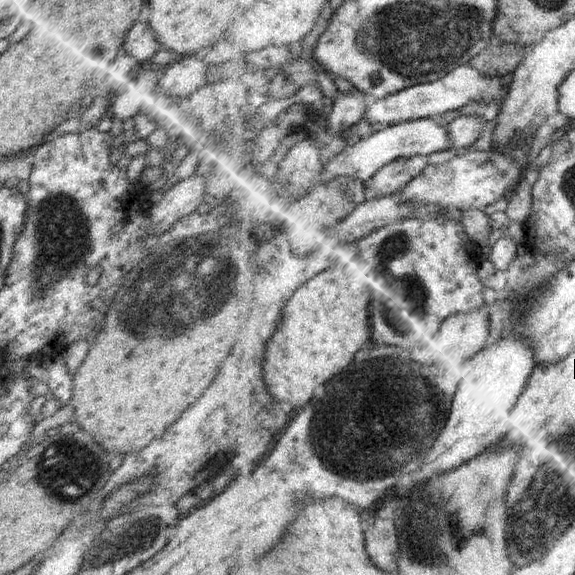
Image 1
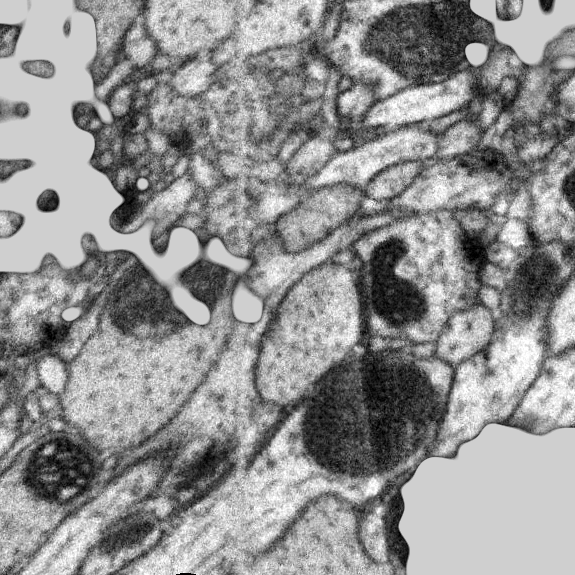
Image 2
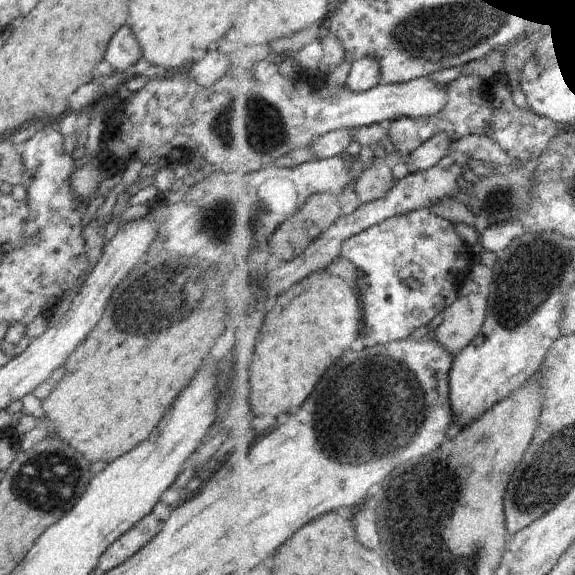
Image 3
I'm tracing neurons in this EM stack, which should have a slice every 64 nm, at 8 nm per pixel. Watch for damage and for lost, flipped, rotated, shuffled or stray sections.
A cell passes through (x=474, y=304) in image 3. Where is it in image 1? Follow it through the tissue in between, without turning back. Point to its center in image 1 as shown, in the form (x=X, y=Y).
(x=464, y=336)

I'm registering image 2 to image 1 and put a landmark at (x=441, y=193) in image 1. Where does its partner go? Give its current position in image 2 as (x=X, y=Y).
(x=445, y=197)

